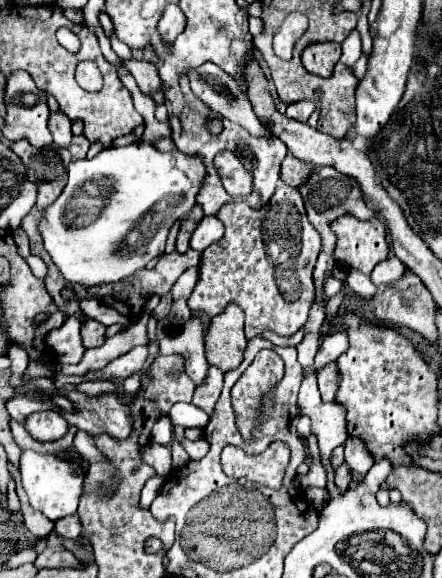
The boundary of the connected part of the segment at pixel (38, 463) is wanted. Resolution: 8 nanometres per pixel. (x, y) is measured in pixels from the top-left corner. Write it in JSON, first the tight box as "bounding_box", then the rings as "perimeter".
{"bounding_box":[21,451,85,521],"perimeter":[[[23,451],[21,455],[21,483],[29,503],[51,521],[73,515],[77,511],[79,497],[85,491],[85,475],[85,463],[73,461],[65,455],[43,455],[35,451]]]}

